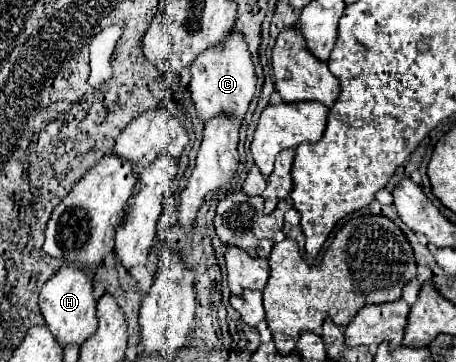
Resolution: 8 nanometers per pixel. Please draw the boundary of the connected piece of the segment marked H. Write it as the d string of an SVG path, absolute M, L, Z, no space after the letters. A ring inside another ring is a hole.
M60 268L40 290L40 310L62 346L82 346L96 332L96 300L92 296L92 282L78 268Z

